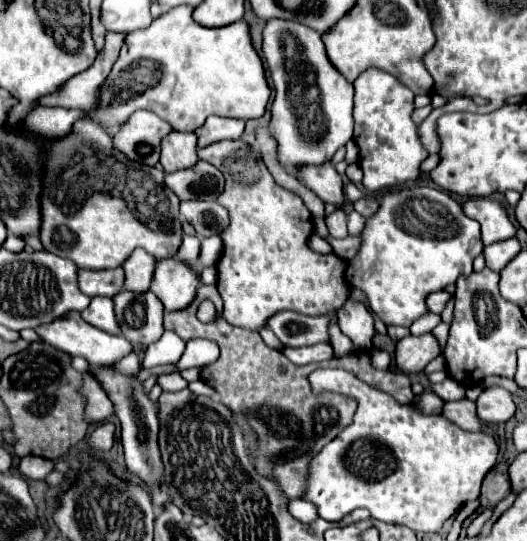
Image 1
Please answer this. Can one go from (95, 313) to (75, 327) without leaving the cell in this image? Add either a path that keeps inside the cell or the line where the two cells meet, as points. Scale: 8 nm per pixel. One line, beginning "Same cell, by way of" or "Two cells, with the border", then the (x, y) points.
Two cells, with the border (80, 312), (81, 318), (90, 325), (98, 327), (102, 331), (107, 331), (112, 335), (122, 335)

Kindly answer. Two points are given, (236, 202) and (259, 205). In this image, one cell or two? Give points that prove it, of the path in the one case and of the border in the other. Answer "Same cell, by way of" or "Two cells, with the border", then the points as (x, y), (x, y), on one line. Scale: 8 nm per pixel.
Same cell, by way of (247, 201)

